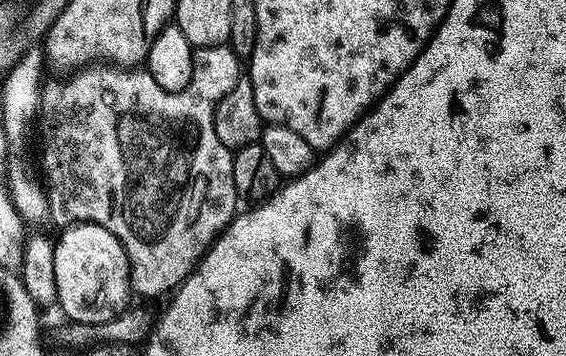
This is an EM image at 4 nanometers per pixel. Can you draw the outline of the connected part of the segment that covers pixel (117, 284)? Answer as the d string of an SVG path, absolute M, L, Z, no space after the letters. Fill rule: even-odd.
M72 224L63 232L66 233L60 238L57 237L54 245L57 307L62 307L63 314L70 322L87 326L103 324L127 311L129 304L126 303L132 300L130 259L126 257L122 243L108 230L104 230L104 226L95 224Z

